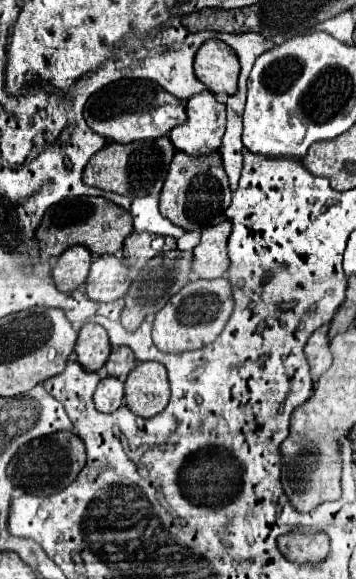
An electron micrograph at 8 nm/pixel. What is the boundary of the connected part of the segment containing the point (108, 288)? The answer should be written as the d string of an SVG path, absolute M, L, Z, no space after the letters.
M103 254L97 256L91 264L85 292L91 300L97 302L113 302L127 294L131 286L129 266L119 254Z

